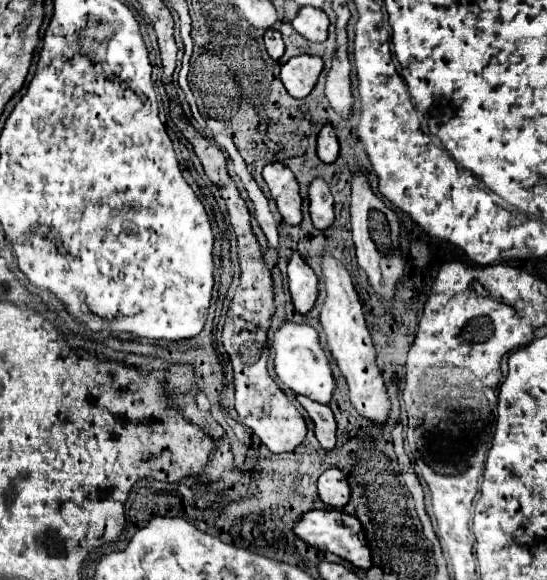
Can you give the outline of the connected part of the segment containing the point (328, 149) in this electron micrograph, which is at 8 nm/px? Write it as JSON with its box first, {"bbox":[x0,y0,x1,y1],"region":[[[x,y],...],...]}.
{"bbox":[317,124,339,164],"region":[[[327,124],[319,132],[319,138],[317,138],[317,156],[325,164],[331,164],[337,160],[337,154],[339,154],[339,142],[335,136],[335,128],[331,128],[331,124]]]}

